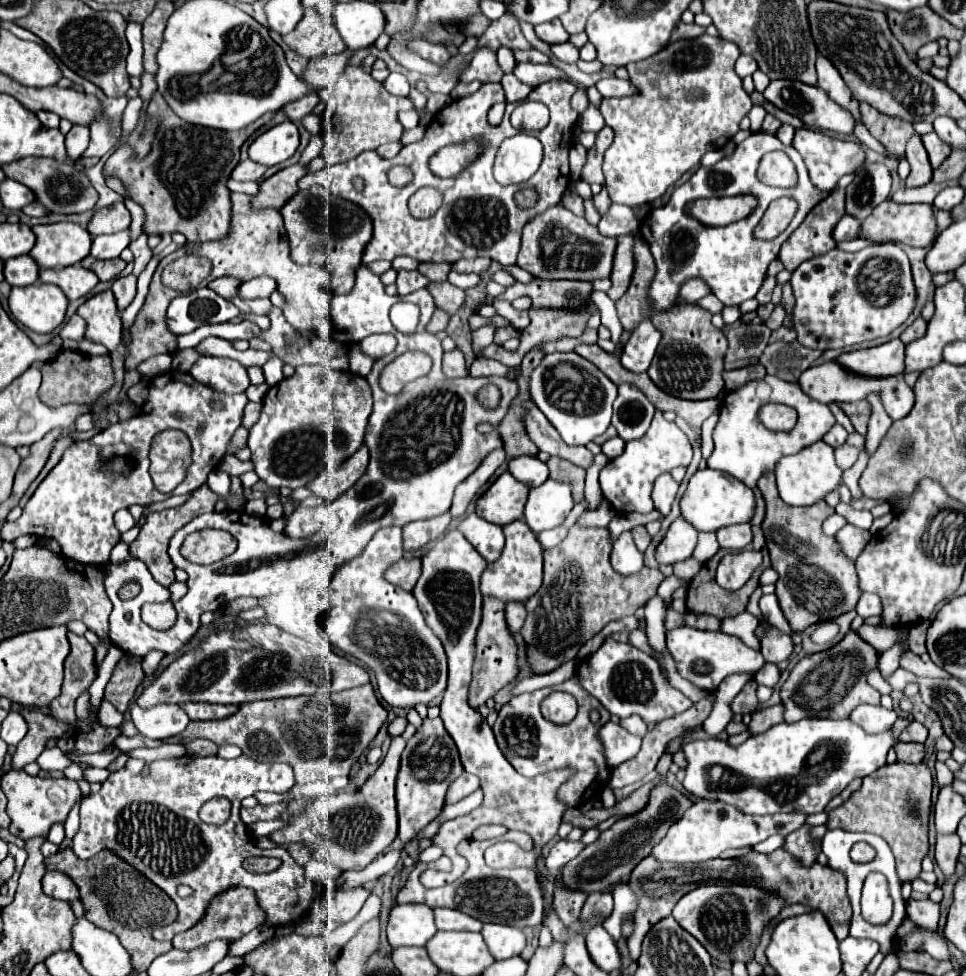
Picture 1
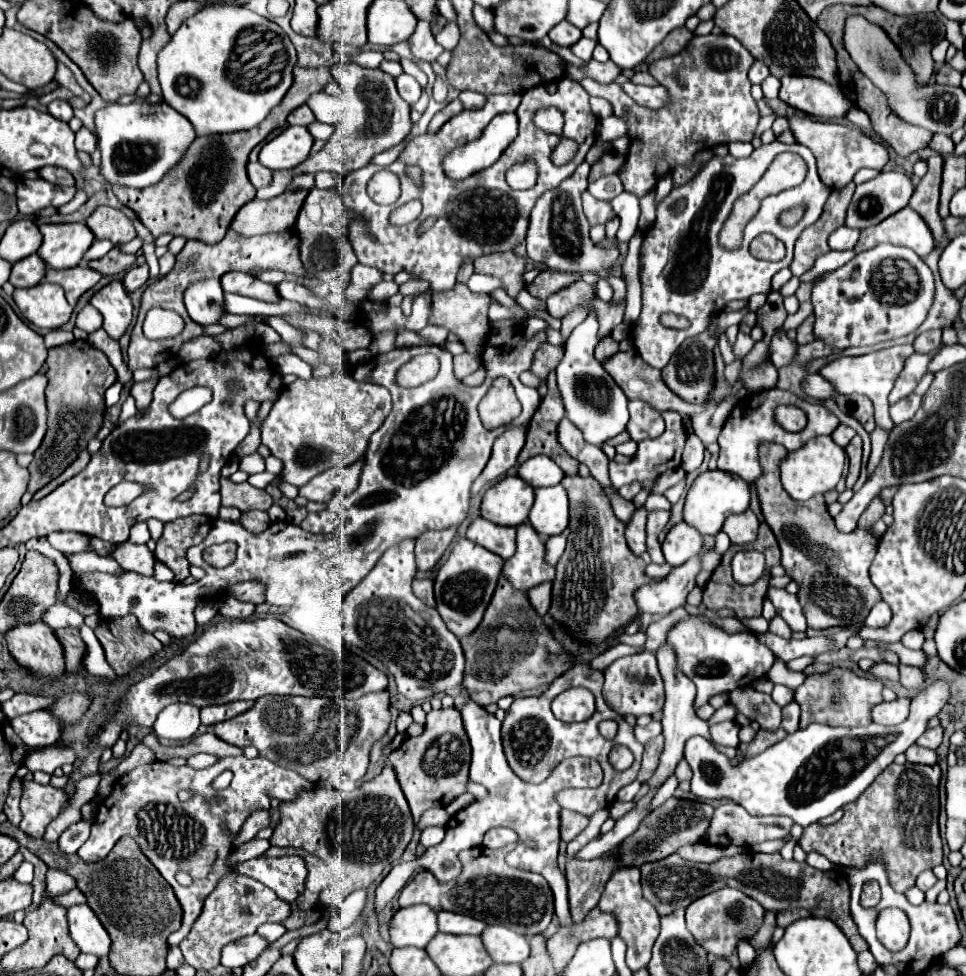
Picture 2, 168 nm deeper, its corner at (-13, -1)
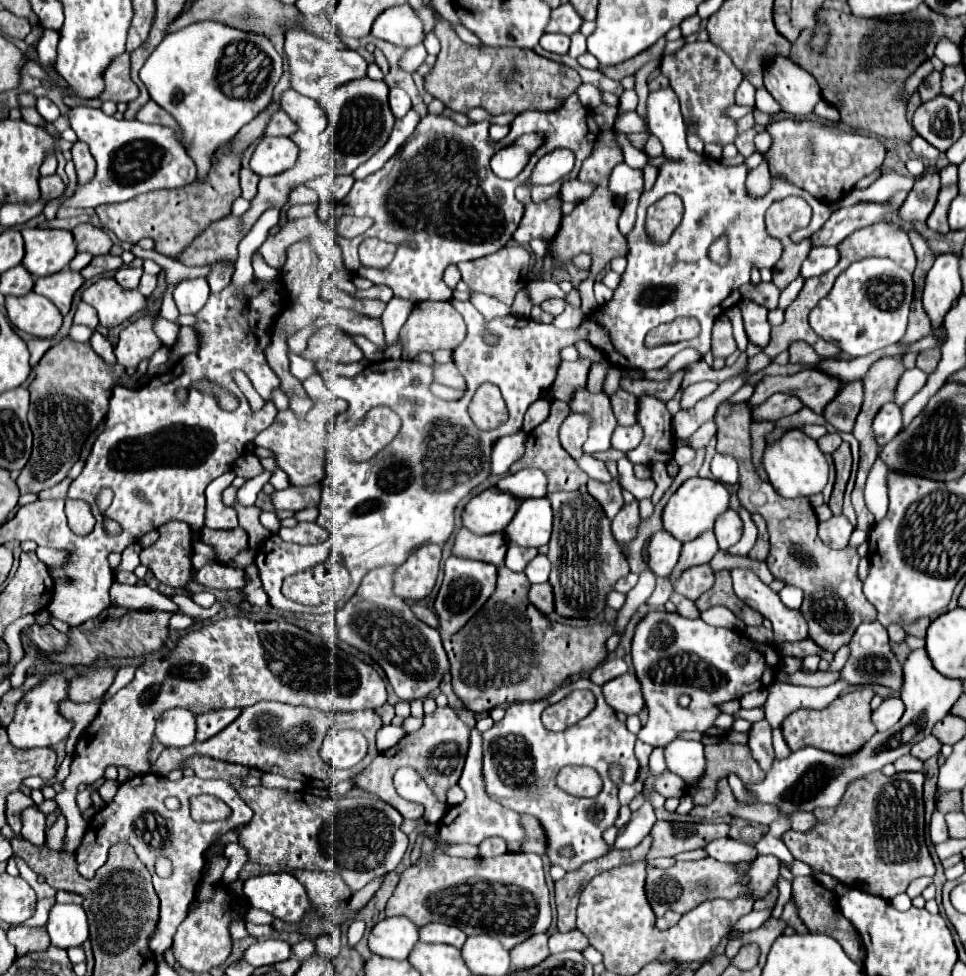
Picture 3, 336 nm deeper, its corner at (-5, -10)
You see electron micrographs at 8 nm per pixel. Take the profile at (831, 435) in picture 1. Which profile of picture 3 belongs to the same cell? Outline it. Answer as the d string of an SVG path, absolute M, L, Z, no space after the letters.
M838 432L826 434L826 436L822 436L822 438L818 440L818 446L820 446L820 450L822 450L824 454L832 454L840 444L842 444L842 438L840 438Z

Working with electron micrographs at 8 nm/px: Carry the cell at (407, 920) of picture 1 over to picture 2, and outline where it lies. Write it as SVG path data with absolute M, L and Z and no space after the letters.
M424 905L398 909L390 919L390 943L394 947L412 945L424 949L436 933L436 913Z

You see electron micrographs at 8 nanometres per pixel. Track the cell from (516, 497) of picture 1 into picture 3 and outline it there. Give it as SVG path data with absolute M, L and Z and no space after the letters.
M496 486L474 496L462 514L464 526L474 534L504 532L514 514L518 512L520 500L508 492L500 492Z

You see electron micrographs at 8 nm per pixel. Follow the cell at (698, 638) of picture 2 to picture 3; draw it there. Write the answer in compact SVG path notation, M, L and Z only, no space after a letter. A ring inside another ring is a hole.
M650 612L636 626L632 660L648 708L648 722L638 732L638 740L650 746L664 746L682 732L706 732L720 714L718 704L768 688L780 666L780 654L774 644L760 644L742 632L714 628L700 618L690 620L670 612ZM738 656L744 656L746 662L738 664ZM680 694L692 698L690 706L680 708L676 704Z

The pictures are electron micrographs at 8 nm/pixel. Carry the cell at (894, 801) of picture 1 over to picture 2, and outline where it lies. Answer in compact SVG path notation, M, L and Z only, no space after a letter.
M888 765L880 777L876 777L876 781L872 783L872 787L868 787L856 801L848 803L848 807L844 809L844 815L838 823L834 825L820 825L820 823L812 823L804 829L802 837L796 841L806 853L820 853L824 855L828 861L832 861L834 865L842 865L842 867L864 867L868 865L868 859L882 859L886 873L888 873L888 881L892 885L894 891L904 893L908 887L914 885L916 877L926 871L926 869L934 869L936 865L942 863L942 839L940 839L940 831L938 831L938 811L940 811L940 803L938 803L938 783L940 783L940 767L938 765Z

